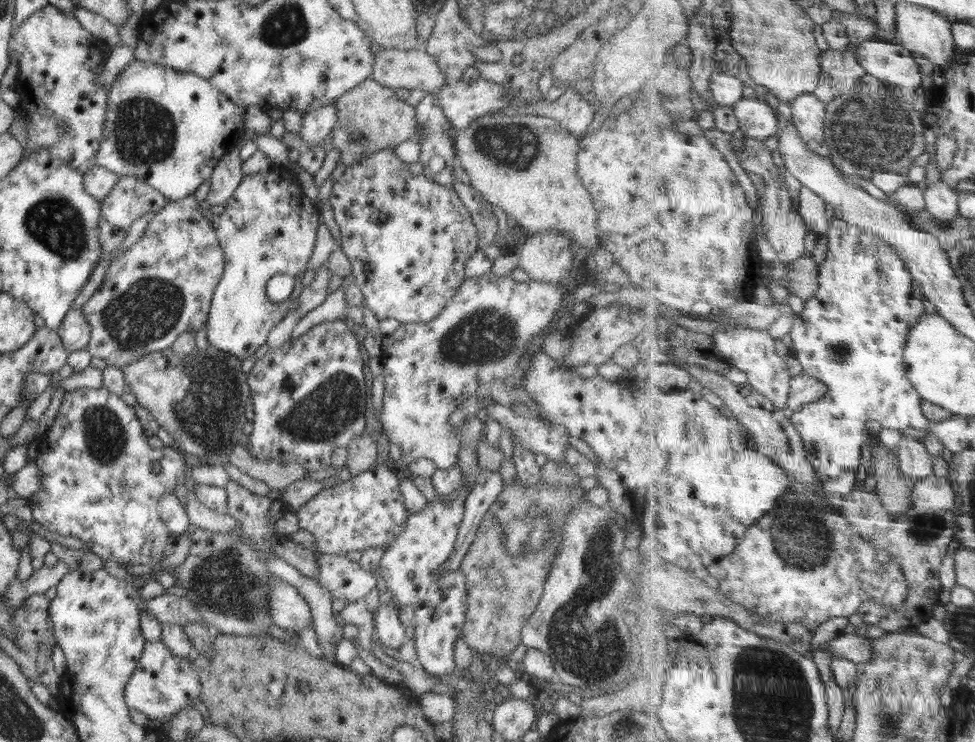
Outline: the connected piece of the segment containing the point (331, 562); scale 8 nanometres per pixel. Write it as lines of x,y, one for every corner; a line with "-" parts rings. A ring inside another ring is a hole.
320,555
316,561
320,574
312,579
328,590
332,602
346,600
352,606
376,587
376,577
347,556

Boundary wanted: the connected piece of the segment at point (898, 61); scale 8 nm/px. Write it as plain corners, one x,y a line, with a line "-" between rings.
874,38
859,44
855,53
868,75
894,84
898,88
896,96
913,104
915,92
924,82
924,74
911,49
898,40
884,41

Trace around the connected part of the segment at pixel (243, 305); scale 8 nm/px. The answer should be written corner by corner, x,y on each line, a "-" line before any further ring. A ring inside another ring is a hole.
270,172
243,176
234,196
225,203
226,209
215,218
214,227
226,262
211,300
205,327
208,340
214,348
243,361
266,343
270,330
295,306
304,287
301,280
315,246
320,214
319,207
312,204
312,201
303,194
293,176
284,177
-
274,274
292,276
295,282
292,295
279,303
273,303
266,294
267,282

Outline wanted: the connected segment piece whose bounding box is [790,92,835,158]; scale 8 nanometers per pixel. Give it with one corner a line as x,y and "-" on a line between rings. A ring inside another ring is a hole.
814,92
802,94
790,106
793,109
793,123
810,150
832,158
835,153
826,141
827,103

